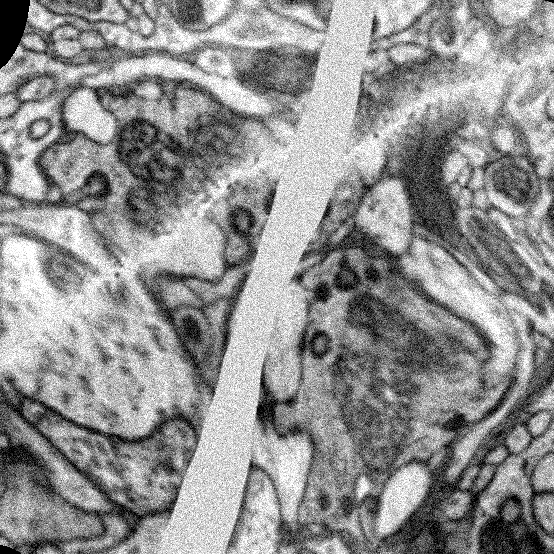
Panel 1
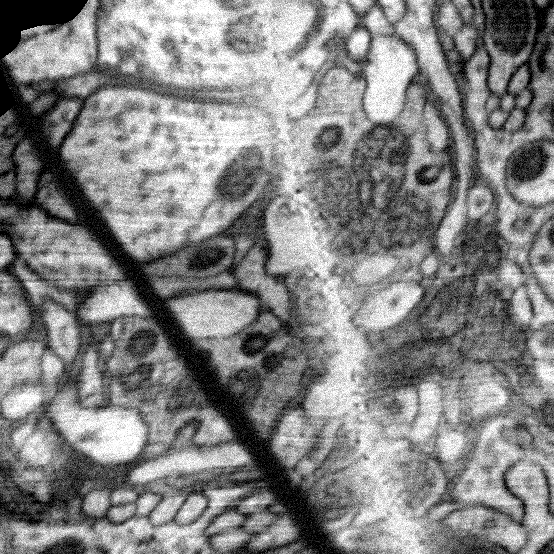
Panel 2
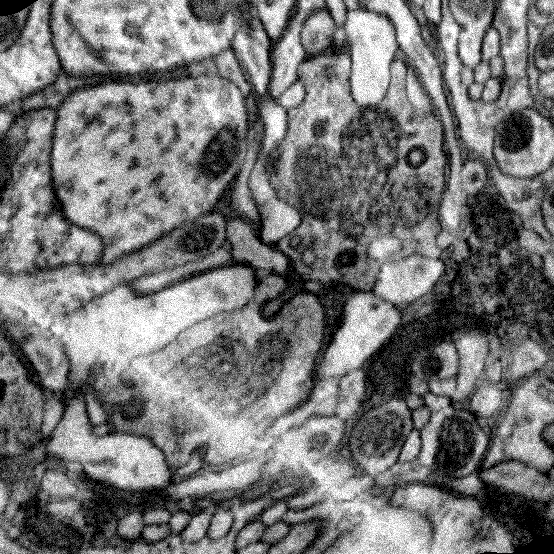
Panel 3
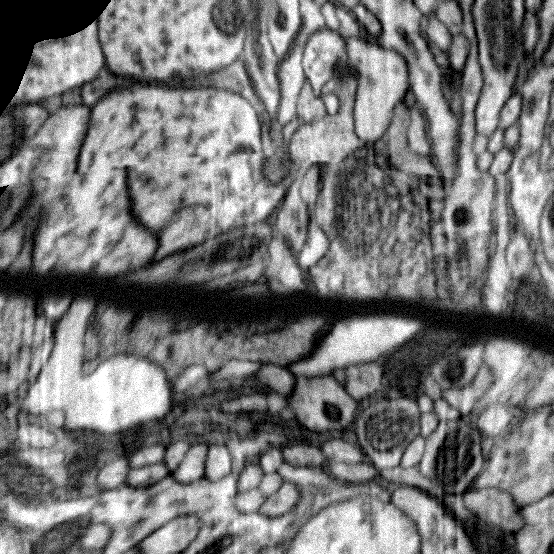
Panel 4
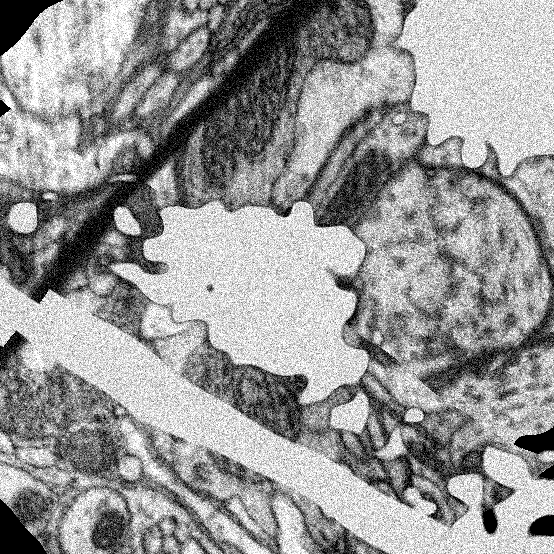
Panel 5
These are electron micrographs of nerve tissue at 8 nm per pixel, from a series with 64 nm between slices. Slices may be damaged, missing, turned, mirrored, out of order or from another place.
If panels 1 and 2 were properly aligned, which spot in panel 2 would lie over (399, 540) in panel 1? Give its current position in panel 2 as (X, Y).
(64, 452)

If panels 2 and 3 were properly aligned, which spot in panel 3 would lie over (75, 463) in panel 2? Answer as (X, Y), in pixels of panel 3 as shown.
(100, 488)

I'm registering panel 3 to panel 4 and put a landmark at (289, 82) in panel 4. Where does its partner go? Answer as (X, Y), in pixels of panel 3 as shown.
(285, 58)

